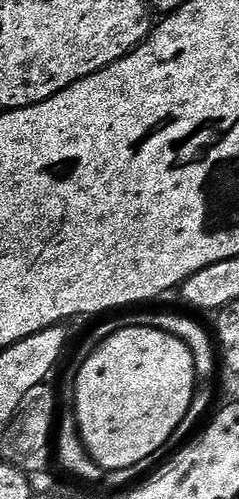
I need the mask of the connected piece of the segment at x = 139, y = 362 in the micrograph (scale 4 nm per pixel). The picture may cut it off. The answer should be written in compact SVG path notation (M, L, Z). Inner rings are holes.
M128 326L116 329L107 340L102 343L99 348L91 351L87 355L88 359L80 366L80 371L76 374L76 402L74 401L74 409L76 419L80 425L80 435L82 436L86 448L90 452L90 456L94 456L94 460L106 472L112 470L128 470L131 466L136 466L139 462L147 460L151 454L156 454L169 441L173 441L176 429L182 424L182 420L188 414L188 409L192 403L192 398L196 395L196 365L194 364L194 356L190 352L190 348L177 338L175 333L164 330L155 330L152 326Z

